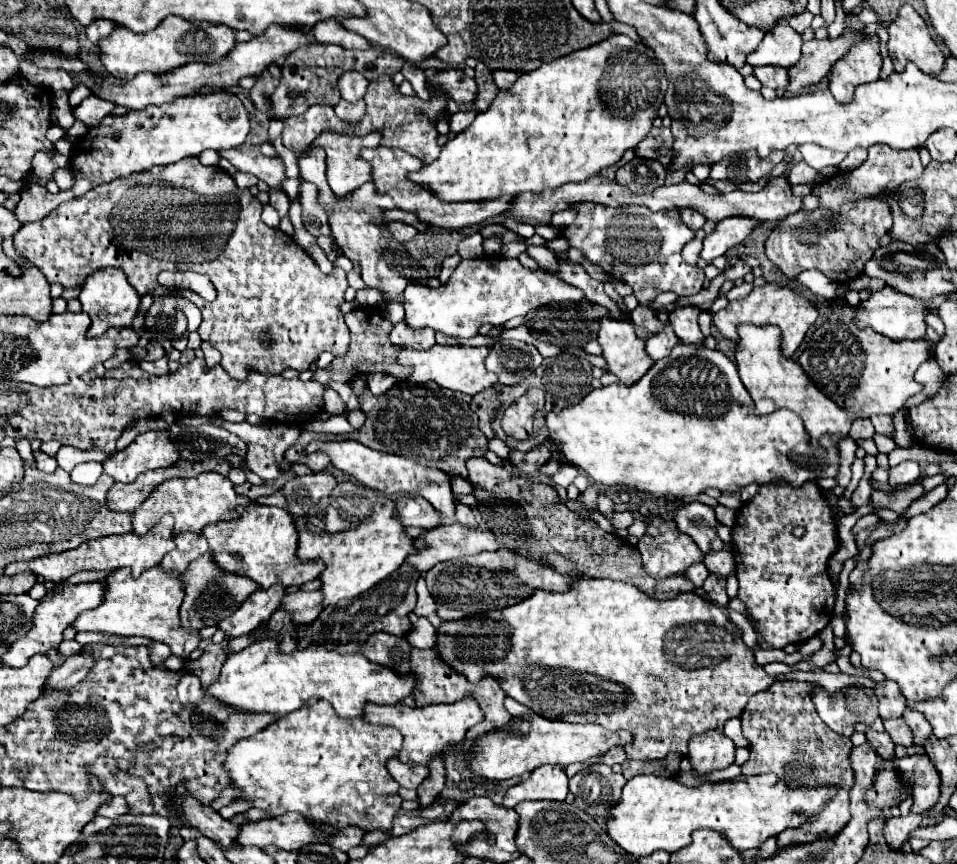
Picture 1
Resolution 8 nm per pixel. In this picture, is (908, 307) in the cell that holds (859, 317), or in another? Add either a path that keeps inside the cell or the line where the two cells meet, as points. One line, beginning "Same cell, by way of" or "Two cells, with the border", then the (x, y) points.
Same cell, by way of (884, 315)

